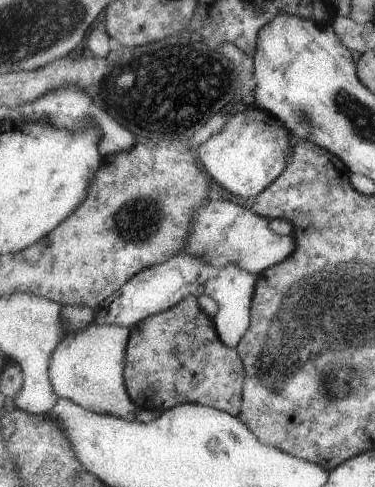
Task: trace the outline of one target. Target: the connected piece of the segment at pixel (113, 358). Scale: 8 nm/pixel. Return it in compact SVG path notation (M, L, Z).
M93 322L80 331L68 332L67 335L58 343L58 347L54 349L52 359L50 359L50 379L54 391L61 398L68 398L90 411L108 411L114 413L118 417L124 419L134 419L138 405L130 401L130 395L126 391L124 379L124 370L126 367L126 352L128 349L128 341L132 337L132 328L126 325L100 325Z

